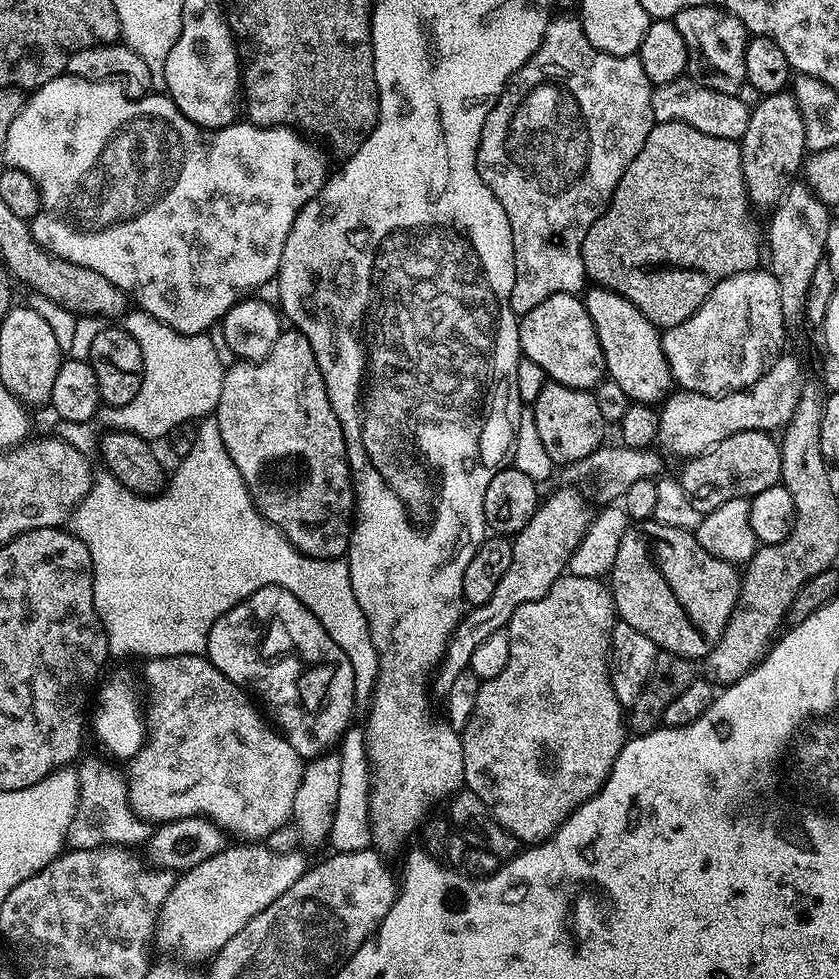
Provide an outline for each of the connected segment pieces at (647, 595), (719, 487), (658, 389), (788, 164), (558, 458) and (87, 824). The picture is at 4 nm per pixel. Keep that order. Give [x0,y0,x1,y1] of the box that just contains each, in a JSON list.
[[610,526,710,662],[678,430,782,514],[582,287,674,405],[738,91,806,210],[530,382,606,465],[65,758,153,849]]

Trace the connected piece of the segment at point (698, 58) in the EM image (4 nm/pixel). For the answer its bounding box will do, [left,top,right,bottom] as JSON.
[674,2,750,95]

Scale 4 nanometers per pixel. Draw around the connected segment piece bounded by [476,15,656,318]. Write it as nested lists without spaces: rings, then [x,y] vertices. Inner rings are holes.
[[[575,15],[559,16],[548,21],[548,29],[538,50],[514,73],[504,88],[504,93],[490,110],[490,114],[486,114],[486,122],[482,126],[480,145],[476,155],[476,165],[482,182],[486,182],[486,186],[490,186],[494,198],[498,198],[498,202],[502,202],[502,210],[506,210],[506,218],[510,218],[510,230],[514,238],[514,266],[516,267],[514,290],[510,290],[510,306],[518,318],[525,316],[530,310],[534,310],[534,306],[538,306],[538,302],[546,302],[546,298],[550,298],[554,294],[566,294],[567,292],[580,294],[585,291],[586,277],[580,253],[582,242],[586,238],[590,226],[594,226],[596,219],[608,209],[622,174],[626,174],[626,166],[630,166],[630,162],[634,162],[638,150],[642,150],[642,146],[646,143],[646,134],[650,134],[653,124],[656,123],[652,109],[654,86],[650,82],[650,78],[646,78],[646,70],[642,70],[639,55],[615,56],[599,52],[586,38],[584,27],[580,25],[579,19]]]

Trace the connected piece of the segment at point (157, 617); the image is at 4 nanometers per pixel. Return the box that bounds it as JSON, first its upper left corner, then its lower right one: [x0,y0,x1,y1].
[70,310,380,678]

